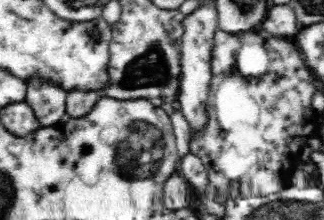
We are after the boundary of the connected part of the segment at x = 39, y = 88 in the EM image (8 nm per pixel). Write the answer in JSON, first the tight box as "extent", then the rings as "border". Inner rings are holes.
{"extent":[25,76,67,127],"border":[[[31,76],[26,79],[25,101],[35,111],[42,127],[57,126],[66,112],[67,93],[56,79],[45,76]]]}

